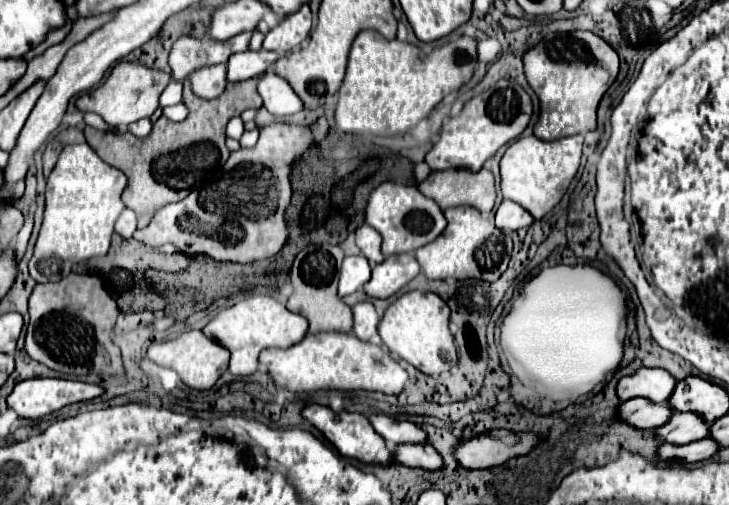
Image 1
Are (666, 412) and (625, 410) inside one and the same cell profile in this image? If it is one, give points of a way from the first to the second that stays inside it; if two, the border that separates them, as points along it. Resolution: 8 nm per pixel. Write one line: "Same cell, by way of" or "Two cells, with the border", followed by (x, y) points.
Same cell, by way of (640, 404)

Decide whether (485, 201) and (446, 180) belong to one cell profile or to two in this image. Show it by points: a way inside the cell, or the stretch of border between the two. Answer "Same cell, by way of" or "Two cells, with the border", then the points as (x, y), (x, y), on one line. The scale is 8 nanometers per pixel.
Same cell, by way of (467, 181)

